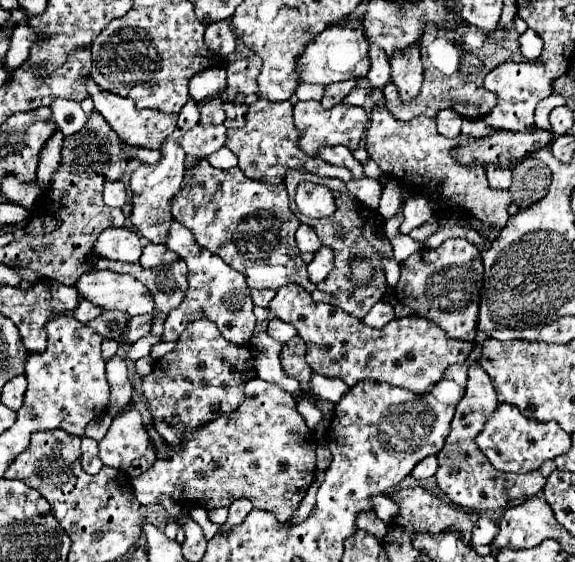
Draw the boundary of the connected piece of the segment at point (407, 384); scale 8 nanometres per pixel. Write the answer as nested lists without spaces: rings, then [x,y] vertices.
[[[299,284],[279,288],[275,298],[269,302],[269,312],[271,316],[297,328],[299,336],[307,344],[305,360],[311,370],[329,378],[341,378],[347,386],[355,386],[361,380],[375,380],[411,390],[415,394],[425,394],[441,380],[443,372],[451,364],[465,362],[473,346],[473,342],[447,338],[443,330],[427,318],[395,318],[379,330],[369,328],[361,320],[343,314],[343,310],[331,304],[313,302],[311,294]]]

